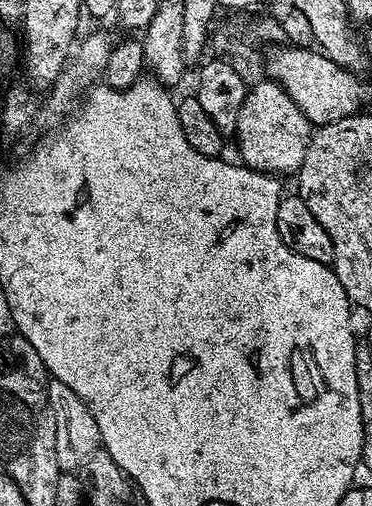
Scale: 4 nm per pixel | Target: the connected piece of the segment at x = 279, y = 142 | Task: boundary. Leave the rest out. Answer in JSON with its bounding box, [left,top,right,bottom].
[234,81,314,177]

